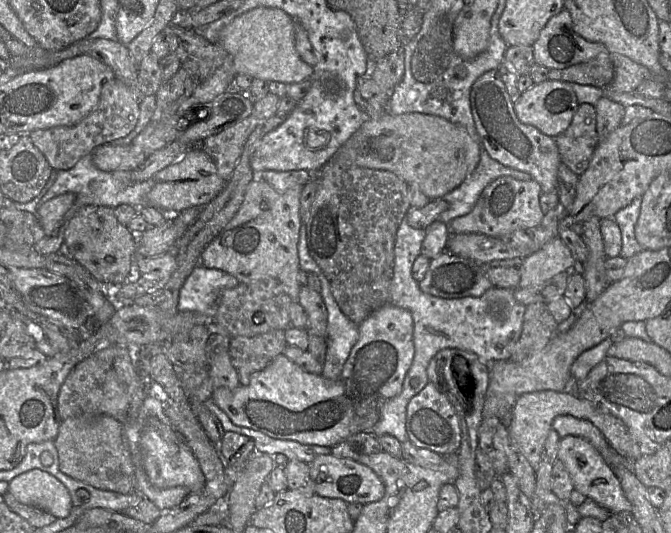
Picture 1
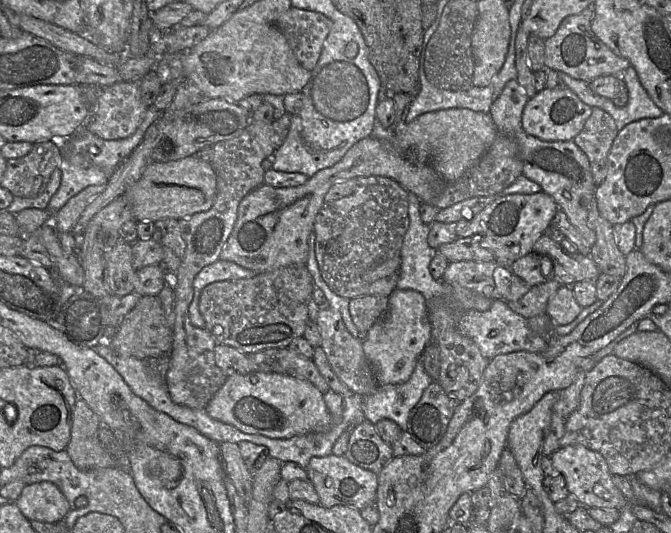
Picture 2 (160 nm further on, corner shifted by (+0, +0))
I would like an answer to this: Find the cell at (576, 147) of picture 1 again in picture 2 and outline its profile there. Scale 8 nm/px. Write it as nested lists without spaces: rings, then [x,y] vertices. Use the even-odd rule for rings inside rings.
[[[593,107],[582,131],[573,142],[587,155],[596,185],[607,176],[607,160],[618,134],[613,118],[601,108]]]

